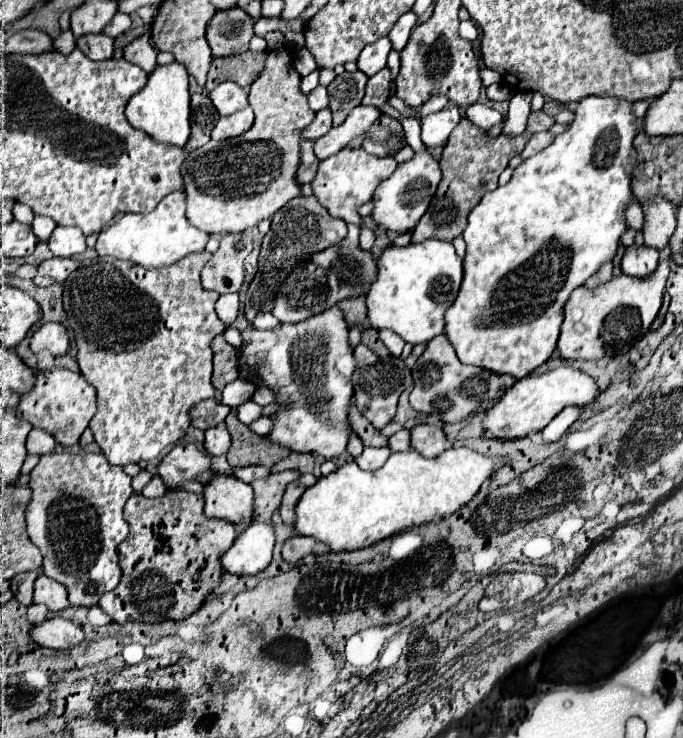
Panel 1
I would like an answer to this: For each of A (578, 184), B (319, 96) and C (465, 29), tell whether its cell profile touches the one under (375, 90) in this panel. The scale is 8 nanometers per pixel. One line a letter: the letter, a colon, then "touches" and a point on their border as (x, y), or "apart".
A: apart
B: apart
C: apart

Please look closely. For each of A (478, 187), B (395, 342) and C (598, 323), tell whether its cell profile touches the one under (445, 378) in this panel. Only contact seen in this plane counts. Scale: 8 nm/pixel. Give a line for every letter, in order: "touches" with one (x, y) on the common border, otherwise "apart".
A: apart
B: apart
C: apart

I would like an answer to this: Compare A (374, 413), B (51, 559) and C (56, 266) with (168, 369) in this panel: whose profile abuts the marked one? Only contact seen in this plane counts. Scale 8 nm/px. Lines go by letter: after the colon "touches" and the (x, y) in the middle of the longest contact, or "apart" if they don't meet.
A: apart
B: touches (109, 462)
C: touches (72, 271)

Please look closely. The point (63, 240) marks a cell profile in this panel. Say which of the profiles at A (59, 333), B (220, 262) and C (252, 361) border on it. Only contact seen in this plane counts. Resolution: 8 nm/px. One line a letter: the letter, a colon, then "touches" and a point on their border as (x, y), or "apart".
A: apart
B: apart
C: apart

